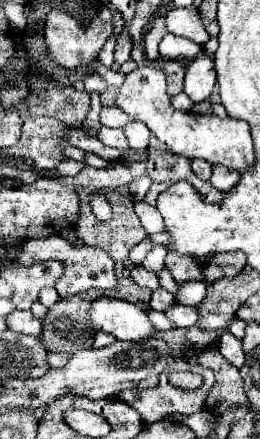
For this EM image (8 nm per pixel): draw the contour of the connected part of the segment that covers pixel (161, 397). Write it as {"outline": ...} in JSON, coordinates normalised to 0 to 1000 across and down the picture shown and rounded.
{"outline":[[[788,843],[788,866],[765,888],[696,888],[673,879],[604,879],[596,888],[473,888],[458,897],[458,911],[488,916],[504,929],[519,929],[558,961],[619,957],[650,943],[742,943],[765,938],[788,925],[796,893],[812,888],[827,861],[812,843]]]}

